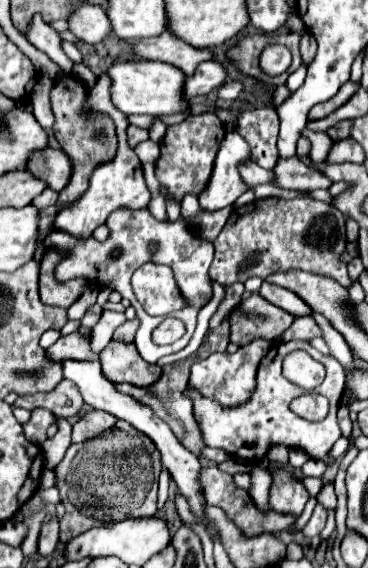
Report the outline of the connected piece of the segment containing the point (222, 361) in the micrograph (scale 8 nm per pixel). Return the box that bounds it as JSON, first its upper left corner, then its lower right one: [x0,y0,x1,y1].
[190,340,270,404]

